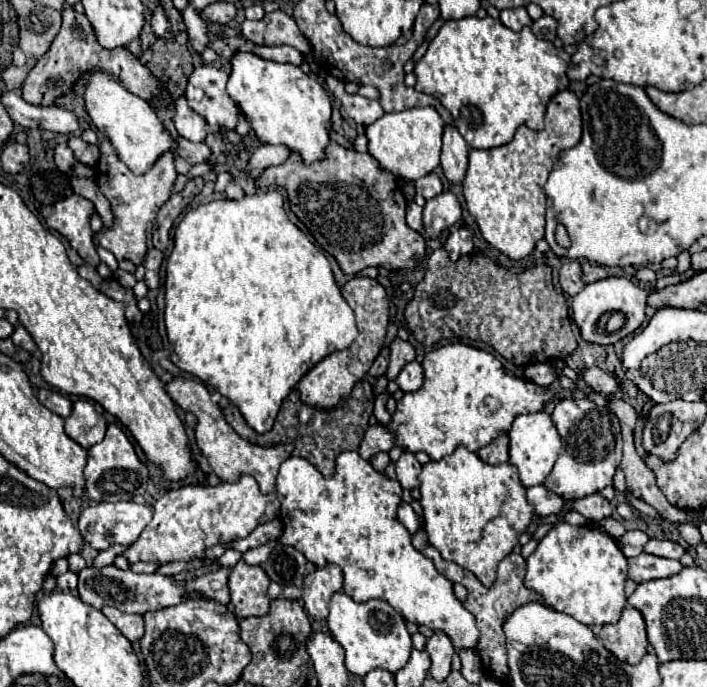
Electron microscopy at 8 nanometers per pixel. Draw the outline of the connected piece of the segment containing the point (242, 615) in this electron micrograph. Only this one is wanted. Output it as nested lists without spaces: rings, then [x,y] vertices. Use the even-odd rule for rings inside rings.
[[[238,561],[228,579],[234,615],[238,619],[246,619],[250,615],[266,615],[270,599],[266,589],[270,585],[268,575],[262,567],[246,565],[246,561]]]

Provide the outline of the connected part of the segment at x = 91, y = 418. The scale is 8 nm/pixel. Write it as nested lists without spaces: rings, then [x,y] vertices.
[[[88,399],[74,401],[72,415],[64,419],[66,433],[84,449],[100,443],[106,435],[106,419],[96,411],[94,403]]]

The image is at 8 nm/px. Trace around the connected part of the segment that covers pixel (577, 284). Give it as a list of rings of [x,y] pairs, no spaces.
[[[566,261],[562,265],[562,269],[560,269],[560,287],[570,297],[574,297],[582,291],[584,283],[582,283],[582,269],[580,269],[578,261]]]

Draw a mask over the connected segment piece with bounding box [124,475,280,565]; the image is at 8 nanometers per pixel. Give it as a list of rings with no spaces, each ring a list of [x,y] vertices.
[[[242,475],[234,483],[222,481],[220,485],[186,485],[172,489],[156,501],[152,521],[124,557],[130,563],[152,561],[158,565],[204,557],[206,547],[246,539],[258,525],[276,519],[278,511],[280,503],[276,491],[262,493],[252,475]]]

